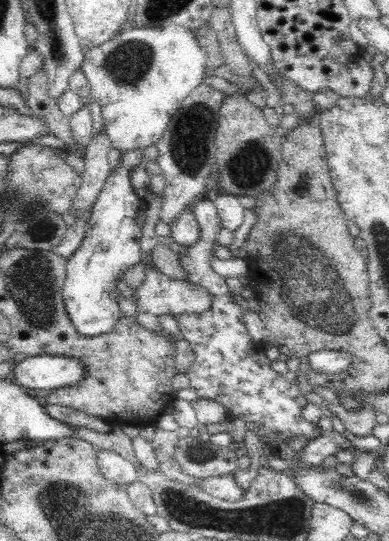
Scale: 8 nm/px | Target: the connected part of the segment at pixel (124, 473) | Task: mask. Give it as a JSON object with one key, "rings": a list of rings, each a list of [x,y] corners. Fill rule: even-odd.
{"rings":[[[102,449],[97,452],[97,464],[102,475],[114,483],[130,485],[138,479],[135,462],[128,461],[119,453]]]}

